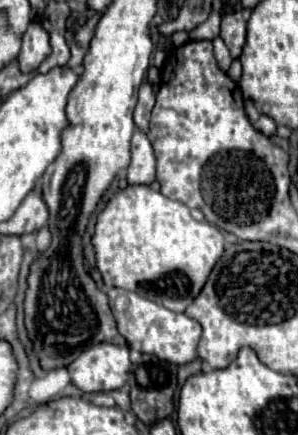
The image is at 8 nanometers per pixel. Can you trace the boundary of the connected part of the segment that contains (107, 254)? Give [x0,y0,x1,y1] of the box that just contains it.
[93,186,225,312]

